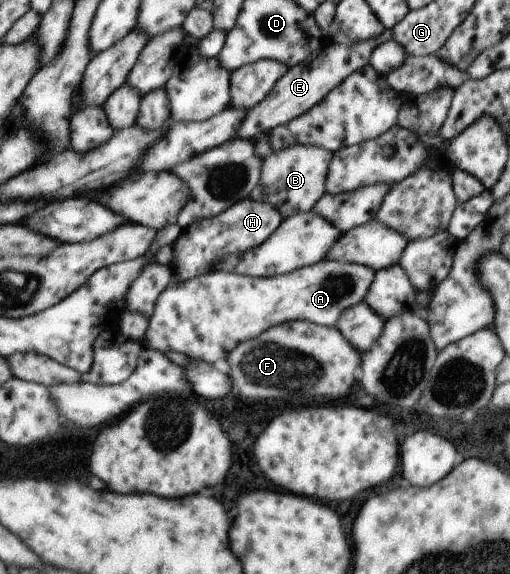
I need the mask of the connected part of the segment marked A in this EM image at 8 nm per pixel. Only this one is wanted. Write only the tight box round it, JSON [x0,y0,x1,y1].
[142,258,375,366]

